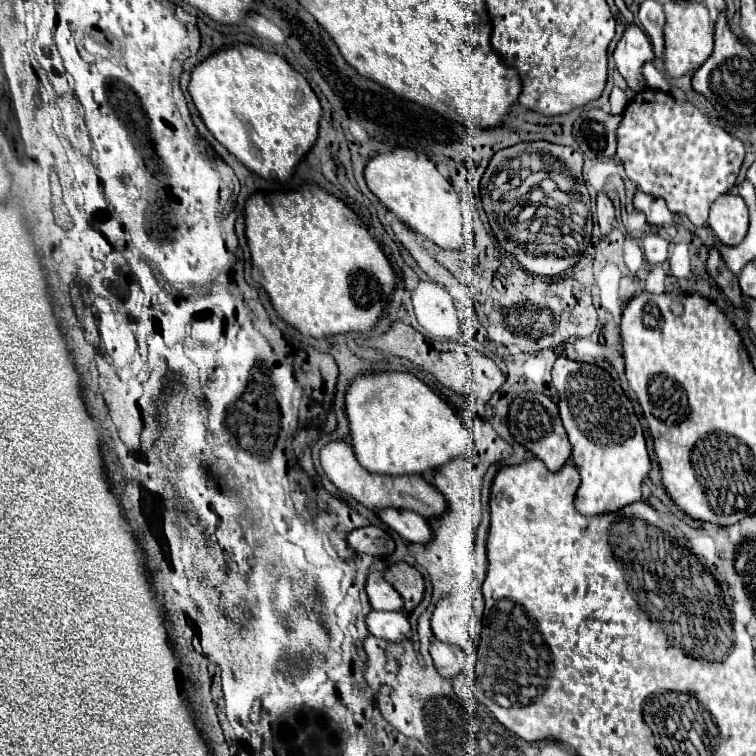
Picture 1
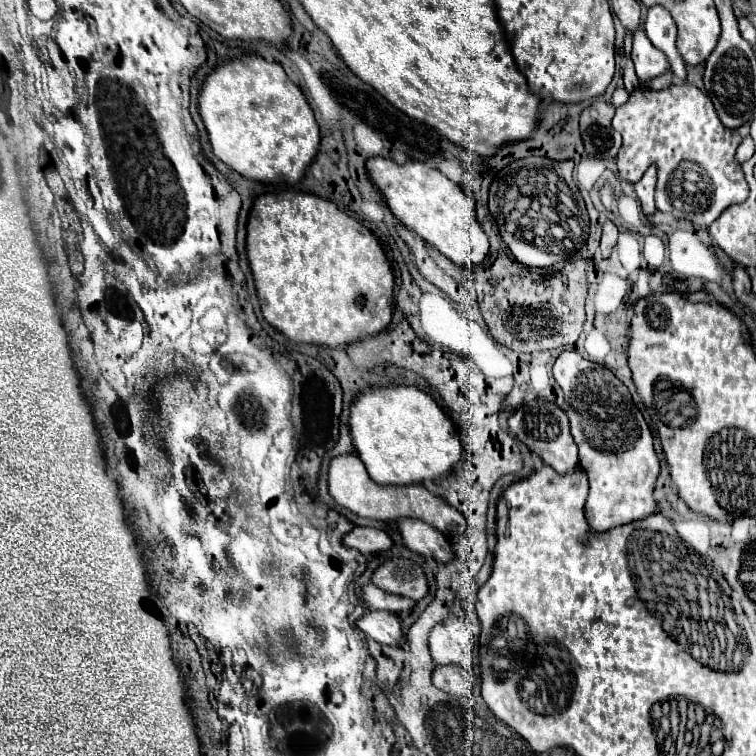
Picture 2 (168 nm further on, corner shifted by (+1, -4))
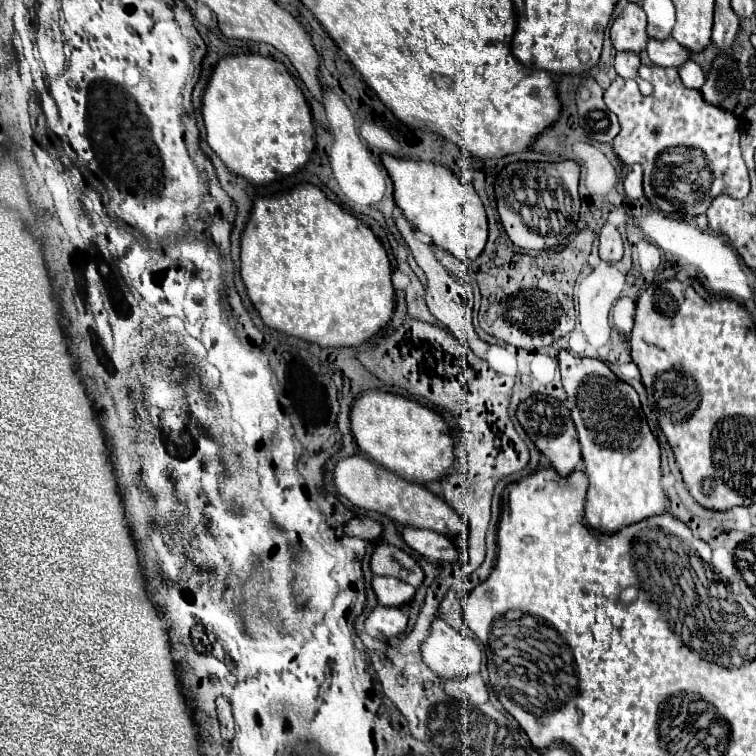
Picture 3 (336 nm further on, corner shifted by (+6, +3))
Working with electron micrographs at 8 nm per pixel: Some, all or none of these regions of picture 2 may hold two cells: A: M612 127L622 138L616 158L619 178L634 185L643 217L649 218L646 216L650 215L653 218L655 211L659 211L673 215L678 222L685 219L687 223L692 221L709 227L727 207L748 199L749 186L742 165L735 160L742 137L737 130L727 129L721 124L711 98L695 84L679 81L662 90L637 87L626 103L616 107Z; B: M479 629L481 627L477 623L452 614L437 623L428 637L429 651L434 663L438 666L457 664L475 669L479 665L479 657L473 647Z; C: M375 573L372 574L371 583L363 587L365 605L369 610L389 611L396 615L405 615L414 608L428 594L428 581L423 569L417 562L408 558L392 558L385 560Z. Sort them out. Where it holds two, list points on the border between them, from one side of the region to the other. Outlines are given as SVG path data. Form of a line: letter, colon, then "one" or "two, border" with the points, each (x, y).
A: two, border (633, 184), (651, 166), (654, 168), (656, 176), (654, 197), (658, 210)
B: one
C: two, border (371, 583), (382, 590), (399, 594), (415, 602)

